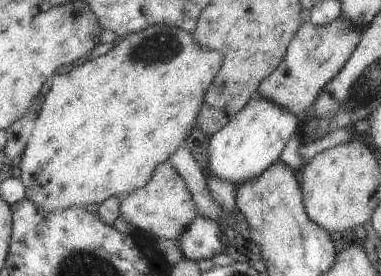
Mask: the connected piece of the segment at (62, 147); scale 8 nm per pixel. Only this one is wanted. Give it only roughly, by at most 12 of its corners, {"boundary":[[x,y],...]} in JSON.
{"boundary":[[160,24],[50,78],[19,160],[42,210],[149,181],[225,55]]}

